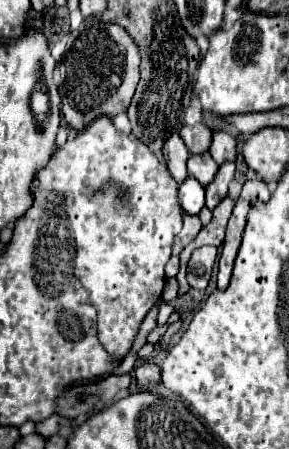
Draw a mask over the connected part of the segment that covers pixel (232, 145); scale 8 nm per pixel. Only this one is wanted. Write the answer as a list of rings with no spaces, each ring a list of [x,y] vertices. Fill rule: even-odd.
[[[212,132],[212,144],[208,148],[210,156],[214,156],[214,160],[218,164],[230,160],[234,162],[236,160],[236,140],[226,134],[226,132]]]

